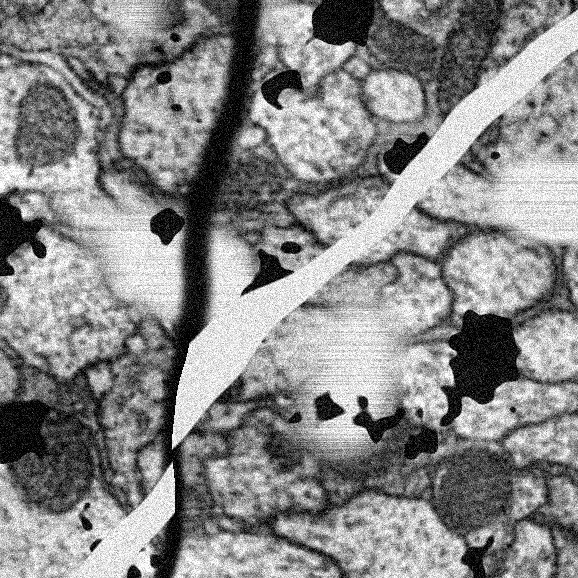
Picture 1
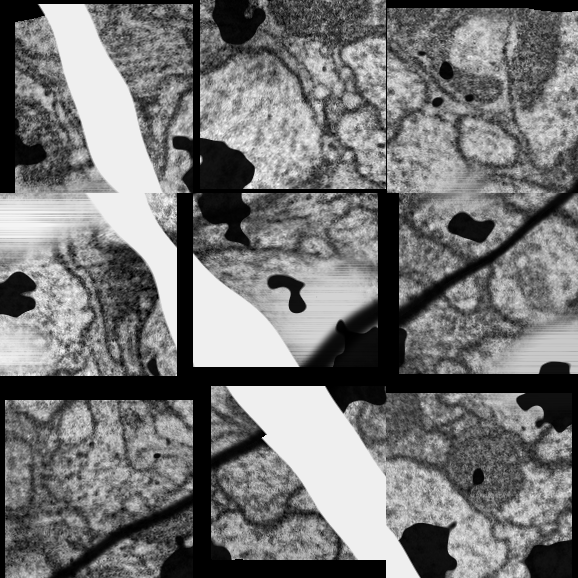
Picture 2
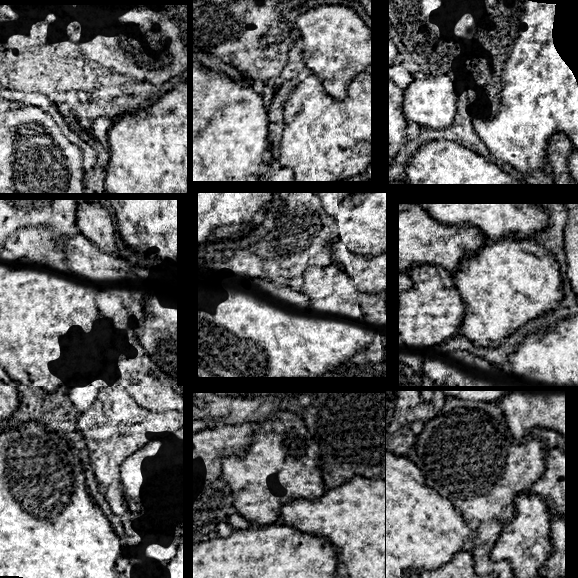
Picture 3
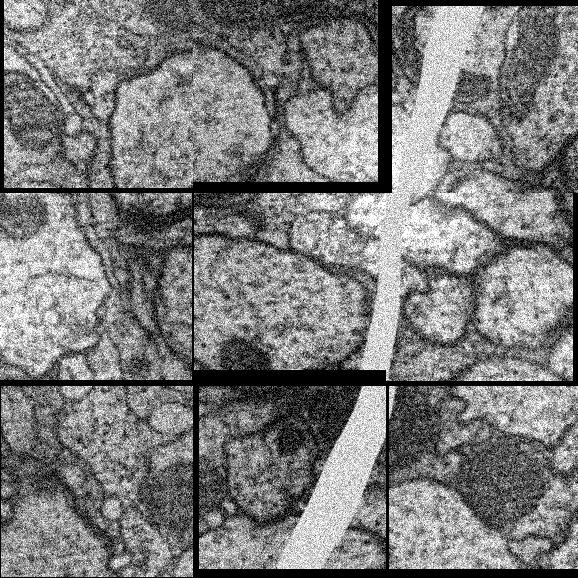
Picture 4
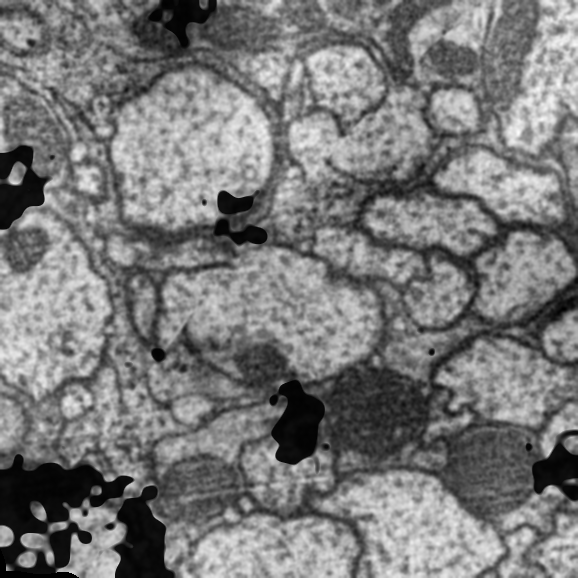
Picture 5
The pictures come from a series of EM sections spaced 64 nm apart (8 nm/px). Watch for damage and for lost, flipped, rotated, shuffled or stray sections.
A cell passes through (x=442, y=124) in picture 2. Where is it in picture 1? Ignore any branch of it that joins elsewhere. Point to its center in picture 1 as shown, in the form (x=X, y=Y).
(x=316, y=138)

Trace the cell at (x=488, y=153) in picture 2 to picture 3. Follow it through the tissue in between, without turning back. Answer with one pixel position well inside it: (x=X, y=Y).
(x=432, y=101)

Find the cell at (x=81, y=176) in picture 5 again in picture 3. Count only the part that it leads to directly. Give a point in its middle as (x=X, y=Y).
(x=97, y=224)

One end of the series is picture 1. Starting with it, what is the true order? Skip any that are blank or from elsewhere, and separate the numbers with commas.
1, 3, 5, 4, 2

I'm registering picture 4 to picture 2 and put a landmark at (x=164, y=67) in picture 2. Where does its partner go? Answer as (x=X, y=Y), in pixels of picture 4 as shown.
(x=98, y=65)

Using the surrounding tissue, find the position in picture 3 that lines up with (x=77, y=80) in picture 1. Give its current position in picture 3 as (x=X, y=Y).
(x=63, y=122)

